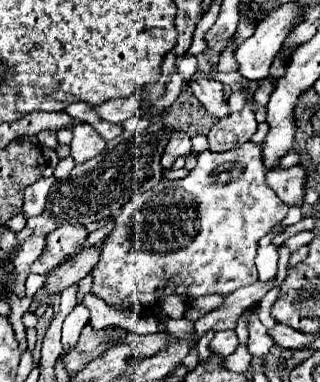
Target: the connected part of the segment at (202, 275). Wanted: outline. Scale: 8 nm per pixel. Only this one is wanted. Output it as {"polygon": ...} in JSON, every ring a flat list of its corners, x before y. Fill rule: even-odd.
{"polygon":[[247,141,225,153,203,151,197,157,197,167,185,179,163,179,153,189,137,193,121,209,115,219,113,231,103,243,101,261,91,271,91,293,103,299,107,305,127,309,143,295,147,295,149,301,156,302,162,302,169,295,169,291,183,299,197,299,215,293,225,297,239,287,255,283,257,243,263,235,271,231,273,225,281,223,287,217,287,205,273,193,273,189,269,189,269,185,265,185,265,175,267,169,263,167,261,145]]}

